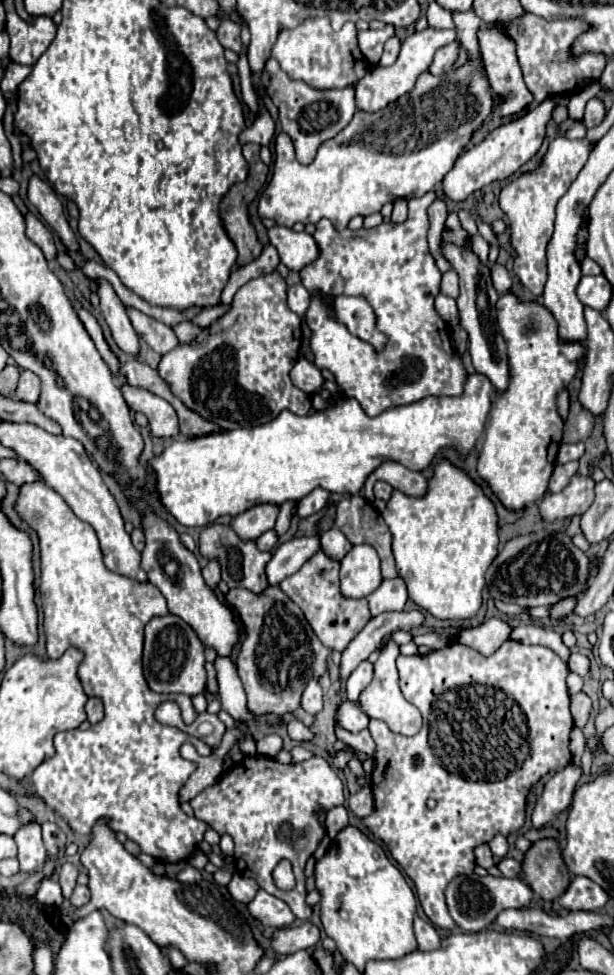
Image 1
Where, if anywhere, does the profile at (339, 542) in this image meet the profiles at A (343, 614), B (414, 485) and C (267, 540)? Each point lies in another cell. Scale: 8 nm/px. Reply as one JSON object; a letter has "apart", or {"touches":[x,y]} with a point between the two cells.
{"A":{"touches":[329,555]},"B":"apart","C":"apart"}

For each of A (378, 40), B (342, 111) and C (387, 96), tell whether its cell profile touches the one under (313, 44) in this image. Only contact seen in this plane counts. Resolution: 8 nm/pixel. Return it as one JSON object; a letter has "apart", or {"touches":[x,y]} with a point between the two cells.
{"A":{"touches":[360,49]},"B":{"touches":[305,81]},"C":{"touches":[360,77]}}

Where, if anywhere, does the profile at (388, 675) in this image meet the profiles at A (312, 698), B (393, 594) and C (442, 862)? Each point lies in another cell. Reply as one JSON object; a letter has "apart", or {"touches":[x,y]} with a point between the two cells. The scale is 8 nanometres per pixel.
{"A":"apart","B":"apart","C":{"touches":[407,701]}}

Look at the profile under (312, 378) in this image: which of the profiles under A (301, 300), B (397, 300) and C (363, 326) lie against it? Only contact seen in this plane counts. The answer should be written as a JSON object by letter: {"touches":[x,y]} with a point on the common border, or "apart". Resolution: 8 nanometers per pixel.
{"A":"apart","B":{"touches":[317,366]},"C":"apart"}

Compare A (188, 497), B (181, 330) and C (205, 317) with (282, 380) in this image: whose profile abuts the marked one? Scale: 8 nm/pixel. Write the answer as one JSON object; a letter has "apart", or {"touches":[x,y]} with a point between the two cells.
{"A":{"touches":[264,423]},"B":{"touches":[192,339]},"C":{"touches":[216,319]}}

